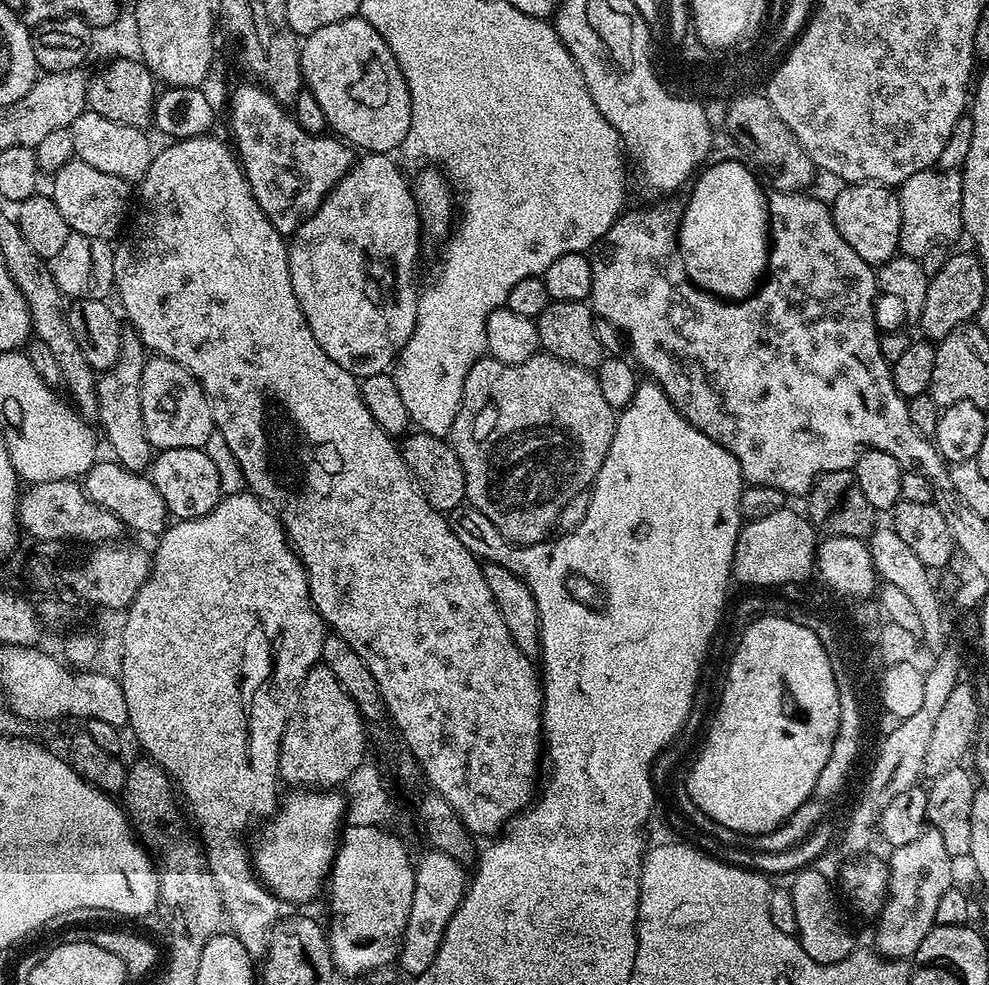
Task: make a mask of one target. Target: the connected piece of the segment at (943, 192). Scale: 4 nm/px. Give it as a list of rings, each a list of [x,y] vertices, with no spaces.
[[[927,168],[918,174],[910,174],[910,178],[898,185],[898,195],[902,210],[899,255],[920,261],[930,246],[948,244],[964,232],[962,178],[959,171]]]

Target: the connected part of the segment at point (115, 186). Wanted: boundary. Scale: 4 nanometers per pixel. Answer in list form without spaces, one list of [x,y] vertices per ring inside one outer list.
[[[72,159],[57,171],[52,180],[54,184],[50,195],[66,218],[69,229],[86,234],[96,240],[112,240],[120,230],[128,210],[128,198],[132,192],[131,185],[124,180],[105,174],[81,160]]]

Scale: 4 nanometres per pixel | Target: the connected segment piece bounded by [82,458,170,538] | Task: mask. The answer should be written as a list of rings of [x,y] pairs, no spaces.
[[[97,459],[95,466],[82,477],[84,492],[96,504],[100,504],[107,512],[114,514],[124,523],[125,529],[141,532],[144,536],[159,537],[169,527],[170,513],[166,502],[162,502],[162,494],[158,494],[158,486],[147,475],[131,472],[117,464],[115,459]]]

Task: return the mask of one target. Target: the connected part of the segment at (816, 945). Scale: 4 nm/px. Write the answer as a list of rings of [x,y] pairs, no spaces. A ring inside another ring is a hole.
[[[809,866],[799,869],[793,875],[792,888],[789,887],[788,893],[794,902],[795,933],[803,950],[812,960],[830,965],[844,961],[852,951],[855,951],[856,944],[834,896],[836,892],[833,883],[831,886],[825,874],[815,868]]]

